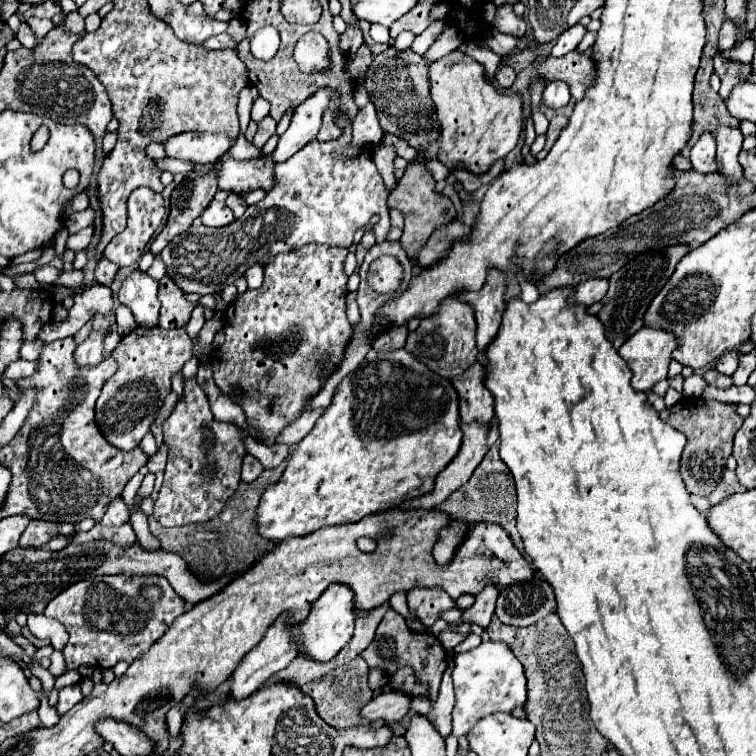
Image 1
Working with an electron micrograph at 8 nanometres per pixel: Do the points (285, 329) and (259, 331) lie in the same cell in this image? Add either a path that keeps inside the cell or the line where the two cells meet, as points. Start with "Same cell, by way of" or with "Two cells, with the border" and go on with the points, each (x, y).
Same cell, by way of (260, 335)

